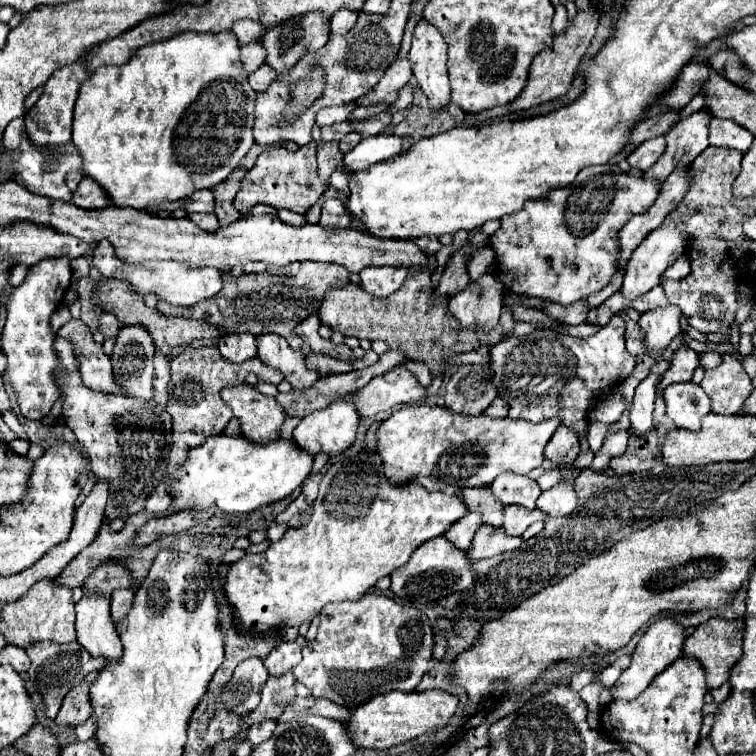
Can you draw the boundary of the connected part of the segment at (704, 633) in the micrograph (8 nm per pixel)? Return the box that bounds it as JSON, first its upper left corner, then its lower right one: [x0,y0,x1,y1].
[682,618,744,690]

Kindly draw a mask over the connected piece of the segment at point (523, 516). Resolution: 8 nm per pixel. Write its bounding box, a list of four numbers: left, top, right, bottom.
[502,504,546,536]

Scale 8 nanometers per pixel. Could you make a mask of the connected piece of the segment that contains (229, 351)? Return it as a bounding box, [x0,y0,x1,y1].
[218,334,256,364]

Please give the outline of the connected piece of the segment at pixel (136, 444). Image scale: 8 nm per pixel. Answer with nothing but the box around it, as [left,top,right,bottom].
[54,338,172,518]

